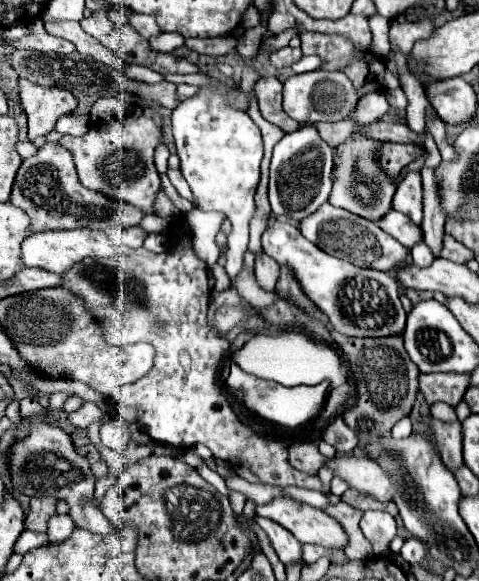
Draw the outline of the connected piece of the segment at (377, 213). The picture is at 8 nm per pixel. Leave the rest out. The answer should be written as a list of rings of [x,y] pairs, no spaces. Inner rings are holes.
[[[353,136],[353,140],[349,140],[349,142],[345,142],[337,148],[335,168],[333,168],[333,192],[329,196],[329,202],[333,206],[345,208],[345,210],[349,210],[357,216],[367,218],[367,220],[379,220],[391,208],[391,198],[395,194],[395,184],[383,174],[383,170],[377,164],[375,150],[379,148],[379,144],[381,142],[377,142],[377,140]],[[359,184],[369,188],[369,200],[363,200],[363,196],[359,196],[359,192],[357,192]]]

